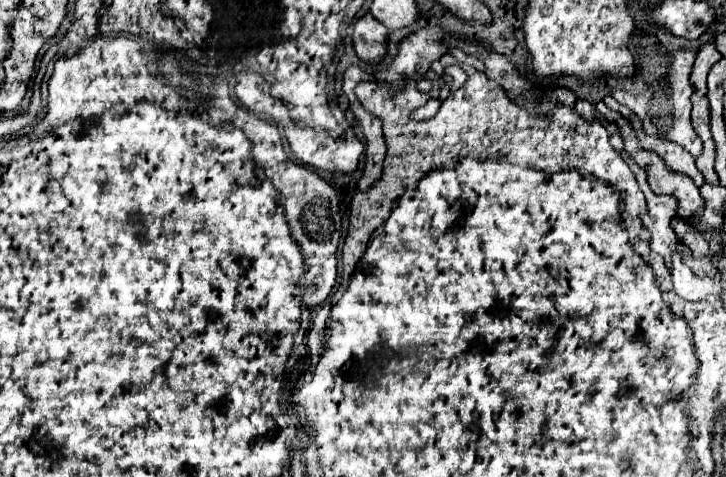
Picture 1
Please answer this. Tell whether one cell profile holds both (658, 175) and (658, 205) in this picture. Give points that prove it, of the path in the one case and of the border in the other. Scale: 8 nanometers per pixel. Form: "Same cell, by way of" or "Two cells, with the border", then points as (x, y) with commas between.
Two cells, with the border (651, 190), (658, 195), (669, 195), (673, 196), (673, 198), (676, 198), (678, 202), (678, 217)

